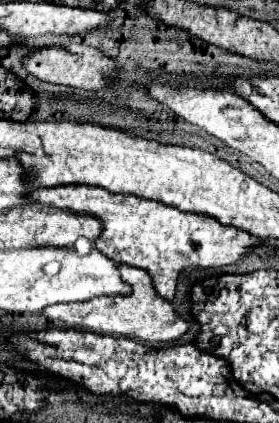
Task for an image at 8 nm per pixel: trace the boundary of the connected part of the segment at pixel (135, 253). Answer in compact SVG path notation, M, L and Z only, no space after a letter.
M52 187L36 189L28 201L46 203L54 207L68 207L76 213L96 215L104 223L102 235L96 239L96 247L116 263L134 265L148 271L154 279L156 291L164 299L174 299L178 275L186 269L214 269L232 265L242 259L252 247L260 245L262 239L248 231L232 225L222 225L208 215L182 213L176 207L136 197L136 195L114 195L102 191L102 187Z

